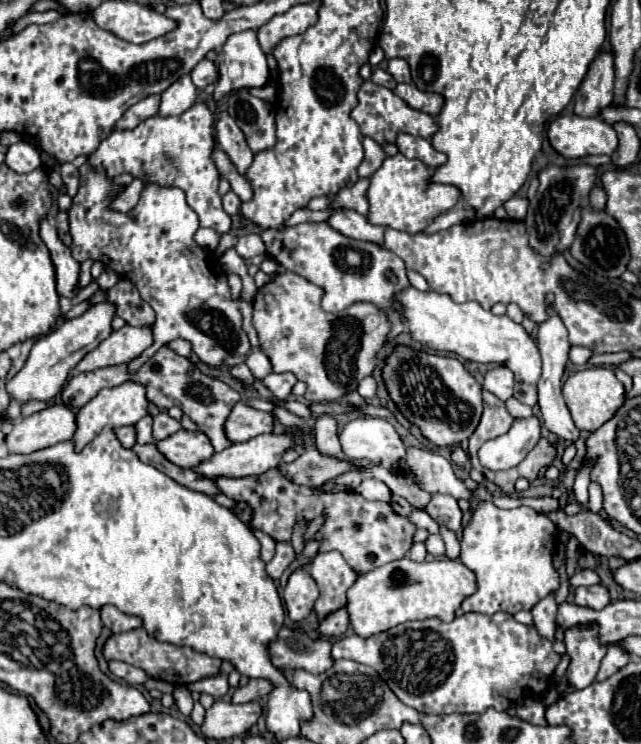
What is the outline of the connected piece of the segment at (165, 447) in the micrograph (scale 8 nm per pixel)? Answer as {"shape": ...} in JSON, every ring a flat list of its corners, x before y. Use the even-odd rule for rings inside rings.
{"shape":[[178,430,176,434,156,442,156,448,162,452,166,460,180,468,192,468,198,462,210,458,214,454,214,448,208,440,208,436,200,430,188,432,188,430]]}

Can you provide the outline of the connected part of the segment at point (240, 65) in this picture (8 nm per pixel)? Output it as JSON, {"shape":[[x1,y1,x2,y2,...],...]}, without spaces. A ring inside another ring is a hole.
{"shape":[[256,30,230,34,218,54,220,78,214,88,214,102,220,102,232,88,262,88,270,70,264,52,258,46],[234,70,238,72,234,74]]}

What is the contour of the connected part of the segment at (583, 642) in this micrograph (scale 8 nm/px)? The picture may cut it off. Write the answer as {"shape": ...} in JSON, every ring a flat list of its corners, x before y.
{"shape":[[590,628,590,632,582,632,582,630,566,632,564,644,570,656,570,666,566,670,568,684,574,690,582,690,594,682,600,662,606,654,606,646,594,640,594,628]]}

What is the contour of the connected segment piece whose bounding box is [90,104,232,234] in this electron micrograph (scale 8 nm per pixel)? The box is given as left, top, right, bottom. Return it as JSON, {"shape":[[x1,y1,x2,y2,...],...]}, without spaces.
{"shape":[[194,104,190,110,186,110,180,116,166,116,166,118,152,116,150,120,138,124,138,128,134,130,126,130,126,132,114,130,106,140,102,140,98,150,90,154,90,164,94,164,94,168,104,168,106,172,110,172,110,176,120,176,130,172,134,178,142,178,144,182,154,180,158,184,170,184,184,190,186,202,200,218,200,226,212,228,216,230,216,234,226,234,232,228,232,218,222,208,222,198,218,194,220,176,218,170,214,168,214,162,210,160,210,152,214,150,212,124,214,124,214,114,208,110,206,104]]}

